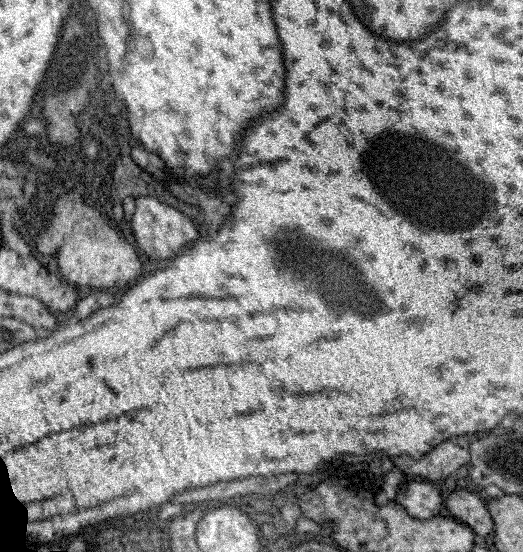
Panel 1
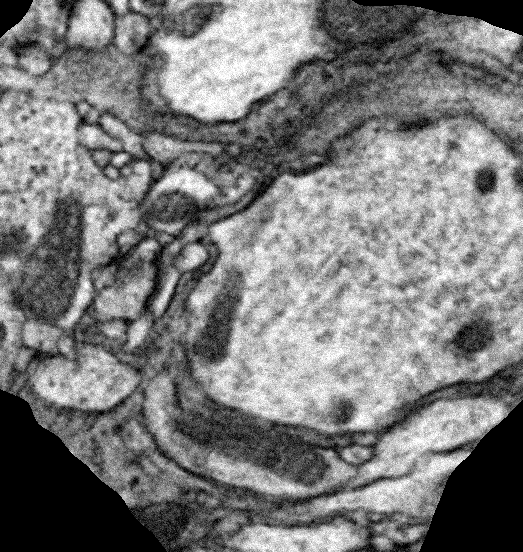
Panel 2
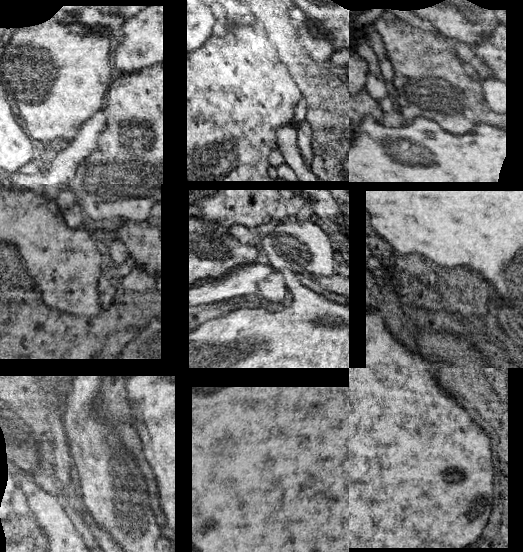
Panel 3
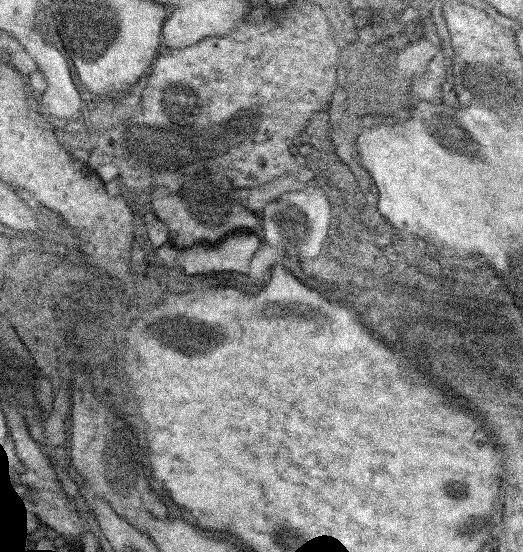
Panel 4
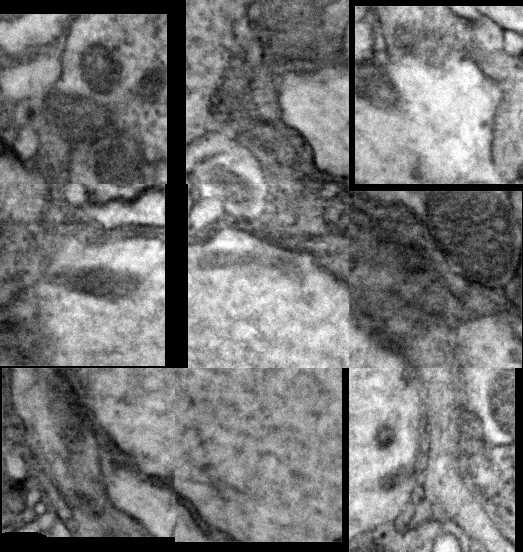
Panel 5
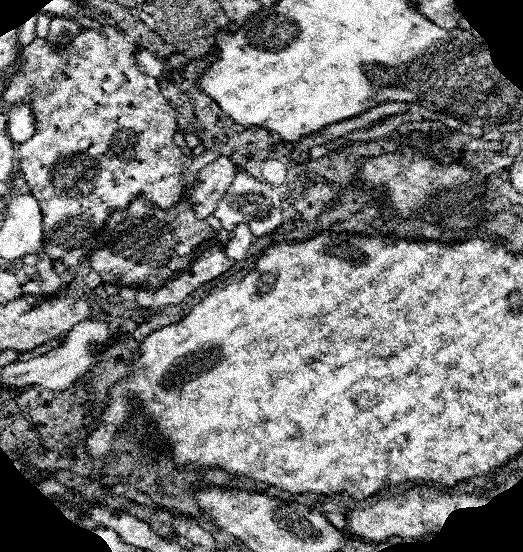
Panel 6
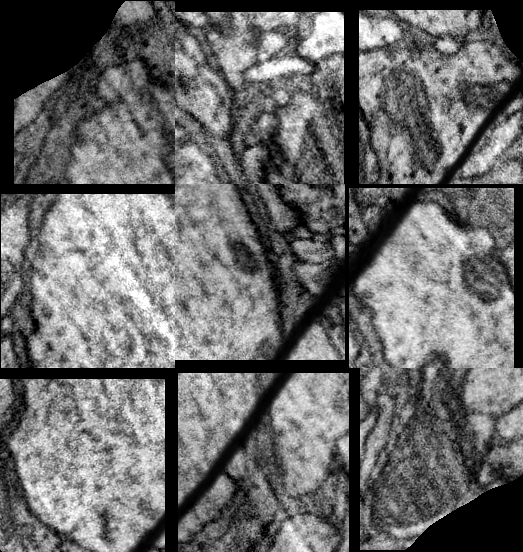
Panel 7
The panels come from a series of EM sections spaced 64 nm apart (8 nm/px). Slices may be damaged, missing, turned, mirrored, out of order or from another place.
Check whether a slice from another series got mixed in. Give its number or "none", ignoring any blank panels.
1

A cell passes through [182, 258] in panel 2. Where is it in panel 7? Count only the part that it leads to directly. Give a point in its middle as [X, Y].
[313, 253]

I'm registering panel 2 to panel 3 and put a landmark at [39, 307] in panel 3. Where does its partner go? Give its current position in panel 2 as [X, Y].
[103, 418]

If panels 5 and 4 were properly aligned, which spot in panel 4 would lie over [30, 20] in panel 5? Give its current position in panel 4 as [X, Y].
[112, 59]

